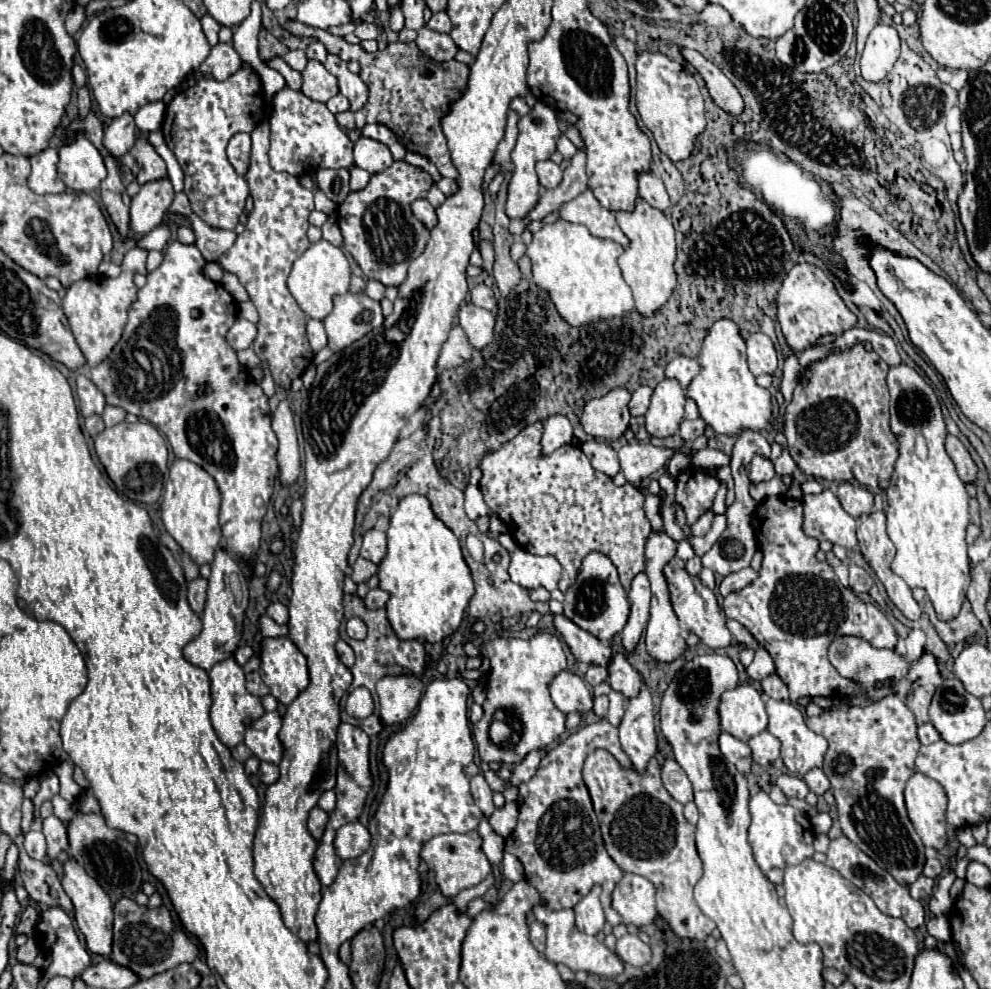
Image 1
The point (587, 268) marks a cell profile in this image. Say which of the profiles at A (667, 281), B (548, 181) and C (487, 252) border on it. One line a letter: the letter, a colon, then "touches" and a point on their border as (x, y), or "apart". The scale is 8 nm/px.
A: touches (624, 279)
B: apart
C: apart

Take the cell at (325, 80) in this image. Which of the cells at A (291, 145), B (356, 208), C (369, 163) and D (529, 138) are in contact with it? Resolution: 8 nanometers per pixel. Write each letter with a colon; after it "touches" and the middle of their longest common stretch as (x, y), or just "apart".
A: touches (310, 97)
B: apart
C: apart
D: apart

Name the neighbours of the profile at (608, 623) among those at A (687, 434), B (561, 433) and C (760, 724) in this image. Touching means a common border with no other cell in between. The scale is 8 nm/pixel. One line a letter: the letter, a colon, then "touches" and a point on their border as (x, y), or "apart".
A: apart
B: apart
C: apart

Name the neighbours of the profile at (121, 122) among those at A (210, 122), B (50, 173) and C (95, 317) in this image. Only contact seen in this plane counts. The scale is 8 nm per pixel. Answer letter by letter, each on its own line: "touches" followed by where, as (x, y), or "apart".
A: apart
B: apart
C: apart

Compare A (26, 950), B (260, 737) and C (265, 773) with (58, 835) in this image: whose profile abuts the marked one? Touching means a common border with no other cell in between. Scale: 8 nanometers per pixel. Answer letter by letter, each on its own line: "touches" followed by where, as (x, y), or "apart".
A: apart
B: apart
C: apart

